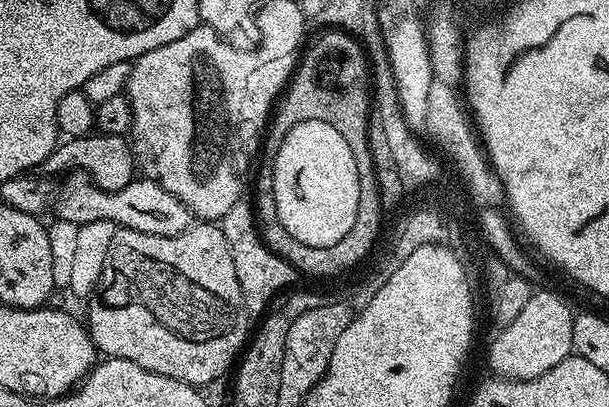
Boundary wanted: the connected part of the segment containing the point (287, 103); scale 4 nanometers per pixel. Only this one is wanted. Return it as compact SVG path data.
M324 28L316 33L318 34L314 36L312 34L307 39L295 71L277 101L274 115L270 120L268 135L270 134L271 145L276 146L296 123L320 118L344 136L356 159L357 175L360 178L360 208L356 212L356 220L348 236L344 236L344 240L331 246L316 248L296 240L296 236L292 236L292 232L285 230L278 219L276 200L272 192L274 165L268 160L262 163L258 170L258 183L254 186L254 194L252 193L252 205L254 221L262 236L262 242L272 253L280 256L288 264L292 264L292 268L299 275L307 274L310 278L330 278L333 274L342 274L345 270L352 269L373 248L374 241L382 230L384 207L376 184L376 172L367 142L370 68L366 54L358 54L359 50L354 48L358 40L353 38L348 42L346 31L341 36L336 36L335 28Z

